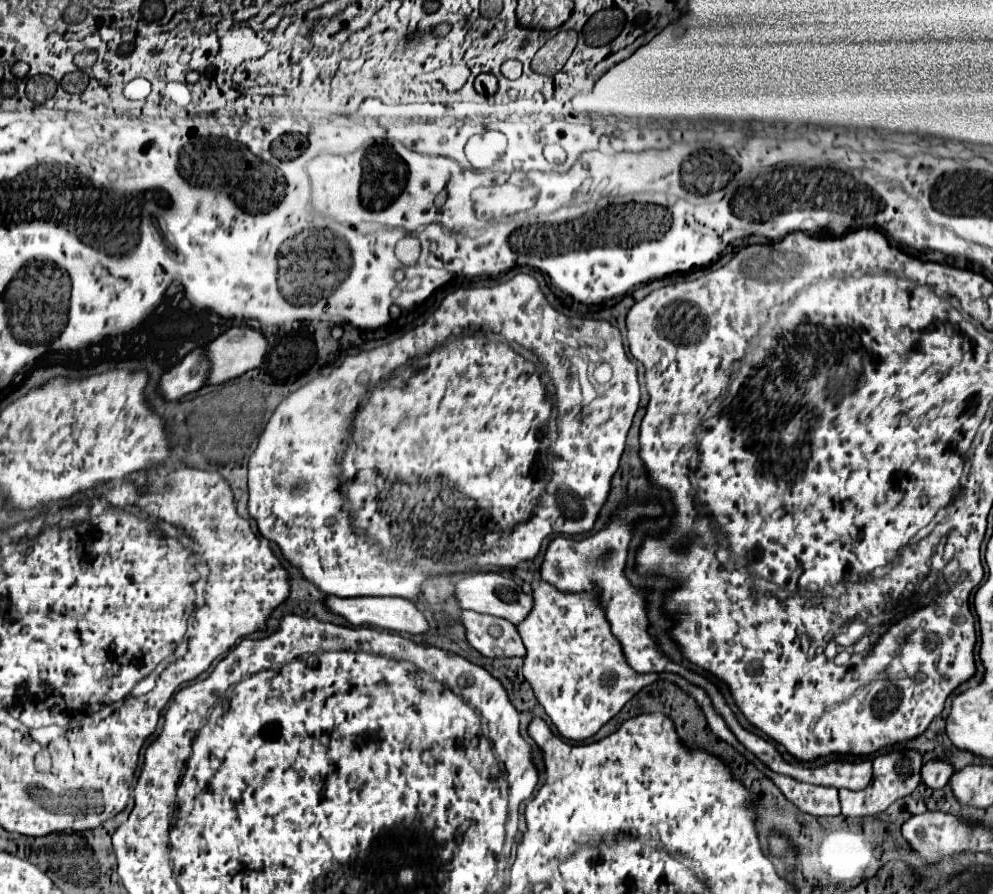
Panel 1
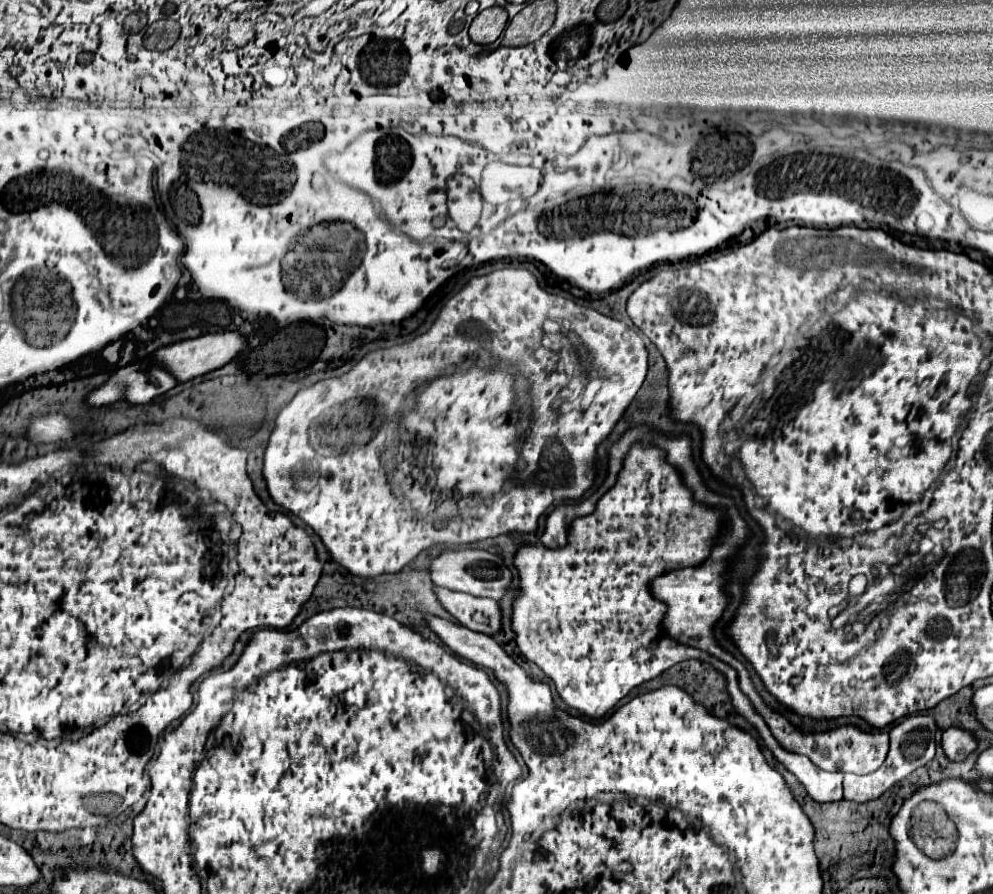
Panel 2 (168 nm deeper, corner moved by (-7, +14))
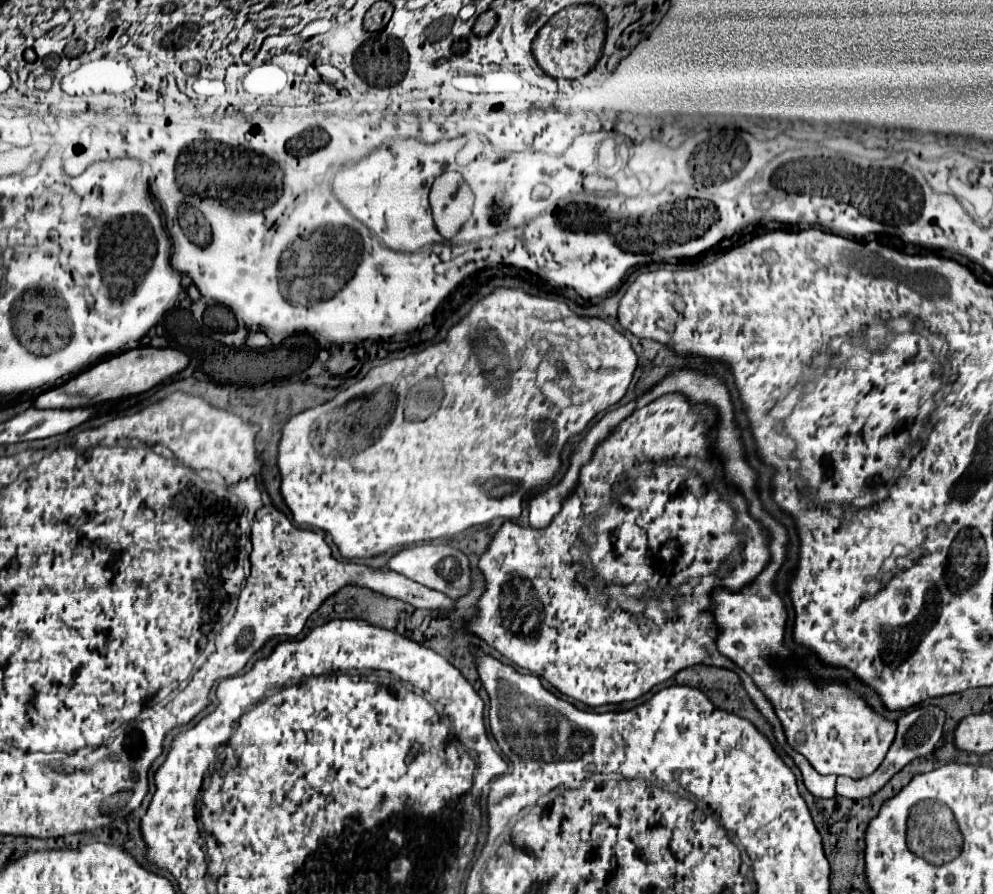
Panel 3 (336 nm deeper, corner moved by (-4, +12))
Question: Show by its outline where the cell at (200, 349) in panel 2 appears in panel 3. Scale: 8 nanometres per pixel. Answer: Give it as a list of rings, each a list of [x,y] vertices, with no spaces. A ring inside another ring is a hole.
[[[134,348],[134,350],[124,350],[116,356],[110,356],[102,362],[98,362],[96,366],[92,366],[90,370],[84,370],[82,374],[70,378],[68,382],[50,388],[46,392],[42,392],[40,396],[36,396],[34,400],[34,408],[84,408],[84,406],[96,406],[108,400],[120,400],[126,396],[134,396],[140,392],[146,392],[150,388],[154,388],[156,384],[160,384],[162,380],[178,374],[180,370],[184,370],[188,366],[190,358],[174,348]]]

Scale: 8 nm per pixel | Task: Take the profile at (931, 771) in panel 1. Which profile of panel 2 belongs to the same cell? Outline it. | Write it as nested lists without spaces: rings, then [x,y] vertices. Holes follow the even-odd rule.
[[[949,728],[943,732],[941,748],[951,762],[961,762],[977,748],[977,740],[971,732],[965,732],[961,728]]]

